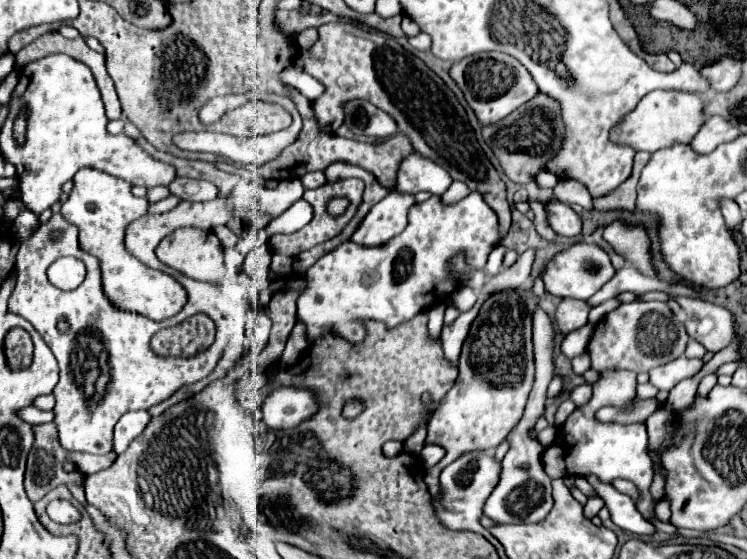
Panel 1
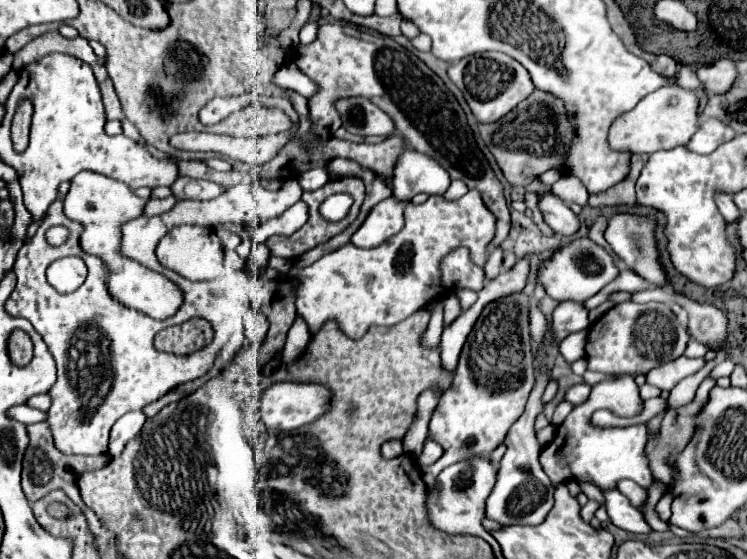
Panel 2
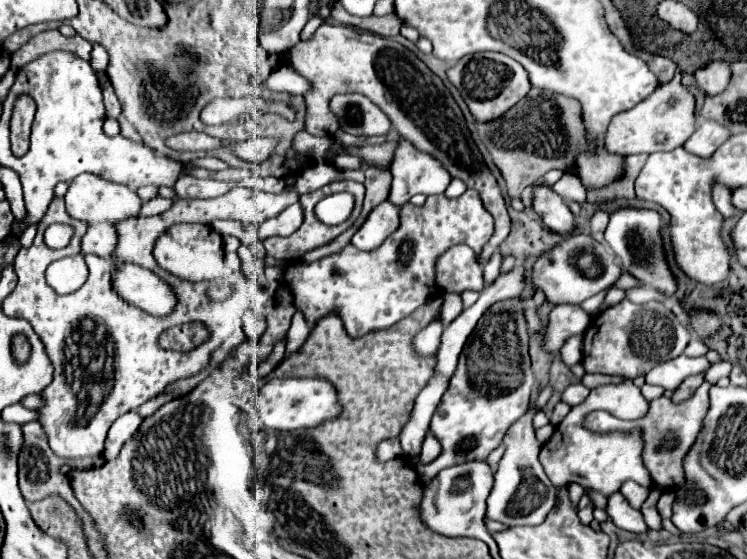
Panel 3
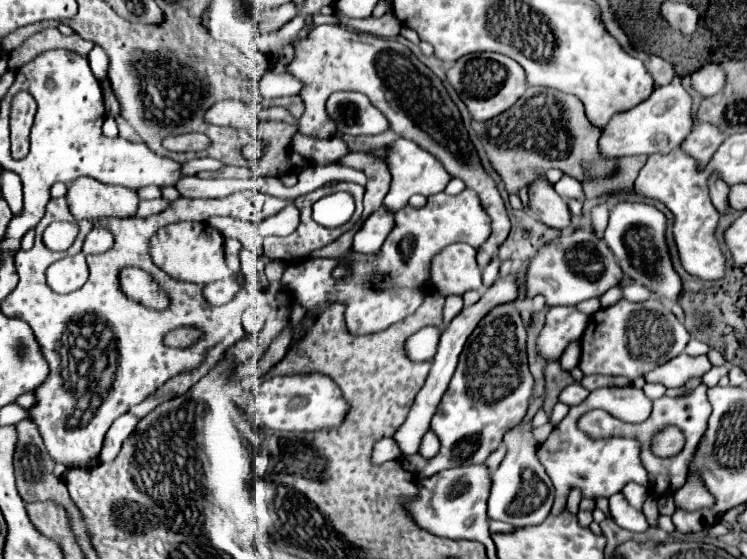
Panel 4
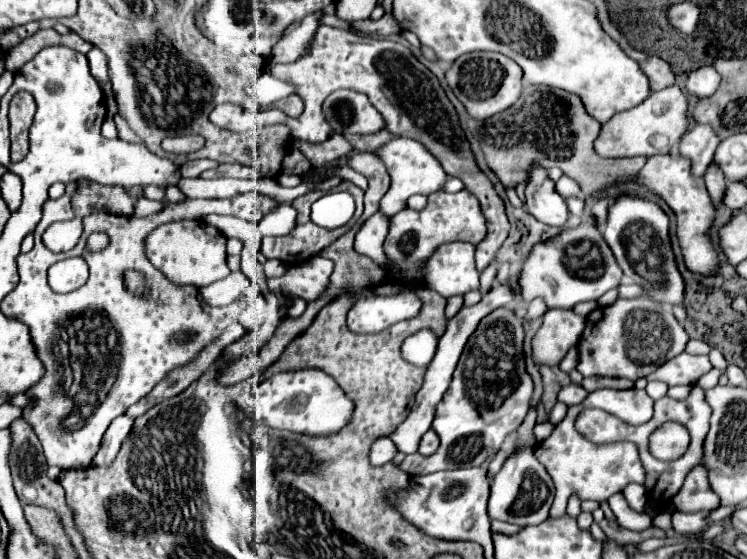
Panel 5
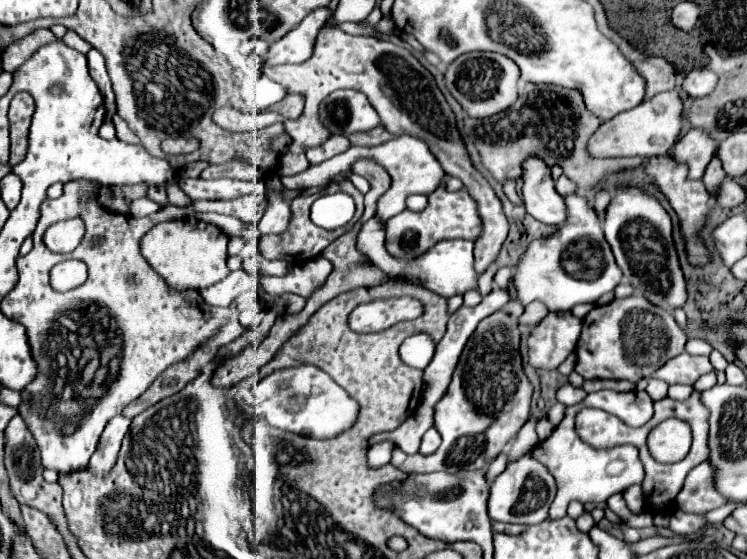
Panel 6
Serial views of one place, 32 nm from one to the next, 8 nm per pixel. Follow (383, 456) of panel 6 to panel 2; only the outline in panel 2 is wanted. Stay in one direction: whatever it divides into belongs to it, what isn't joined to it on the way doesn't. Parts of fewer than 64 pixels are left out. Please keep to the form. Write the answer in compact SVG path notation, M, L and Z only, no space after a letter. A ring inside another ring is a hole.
M388 440L384 446L382 446L382 456L384 458L396 458L400 456L404 450L402 450L402 442L400 440Z

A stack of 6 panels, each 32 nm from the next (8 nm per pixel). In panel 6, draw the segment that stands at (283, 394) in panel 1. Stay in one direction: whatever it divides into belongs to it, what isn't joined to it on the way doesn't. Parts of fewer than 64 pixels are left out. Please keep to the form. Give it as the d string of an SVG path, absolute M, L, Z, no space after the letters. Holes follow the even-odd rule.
M300 366L276 370L262 378L254 388L258 414L274 428L310 436L310 438L332 438L348 430L358 412L358 404L320 368Z

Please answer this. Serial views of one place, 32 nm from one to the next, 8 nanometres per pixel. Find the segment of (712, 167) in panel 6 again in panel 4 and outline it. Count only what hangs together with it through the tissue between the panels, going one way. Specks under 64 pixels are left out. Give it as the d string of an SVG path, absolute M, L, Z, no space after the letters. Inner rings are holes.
M712 176L710 182L708 182L708 186L710 186L712 204L716 206L716 210L720 214L728 214L730 212L730 206L728 206L728 192L730 192L730 188L718 176Z

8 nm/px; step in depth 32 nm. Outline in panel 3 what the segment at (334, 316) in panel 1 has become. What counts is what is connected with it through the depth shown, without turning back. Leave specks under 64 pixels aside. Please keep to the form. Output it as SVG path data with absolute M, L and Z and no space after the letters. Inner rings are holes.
M466 190L454 200L444 194L428 196L422 206L414 206L410 202L404 204L402 226L390 234L378 250L364 252L349 244L338 254L326 256L318 262L306 266L289 265L284 272L284 280L296 298L296 308L304 314L312 328L324 316L338 314L348 335L358 338L376 328L390 328L410 316L420 304L438 296L436 260L456 244L468 244L478 258L484 244L492 238L492 232L494 218L482 206L476 190ZM359 276L364 276L366 282L360 284L364 278Z

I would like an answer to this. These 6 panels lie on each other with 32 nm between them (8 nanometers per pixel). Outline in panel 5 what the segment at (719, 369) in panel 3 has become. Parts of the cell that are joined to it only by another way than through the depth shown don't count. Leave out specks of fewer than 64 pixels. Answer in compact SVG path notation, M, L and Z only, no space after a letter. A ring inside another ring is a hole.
M712 368L708 374L704 374L700 380L698 380L698 386L702 388L714 388L718 384L718 378L724 374L724 370L718 370L718 368Z

